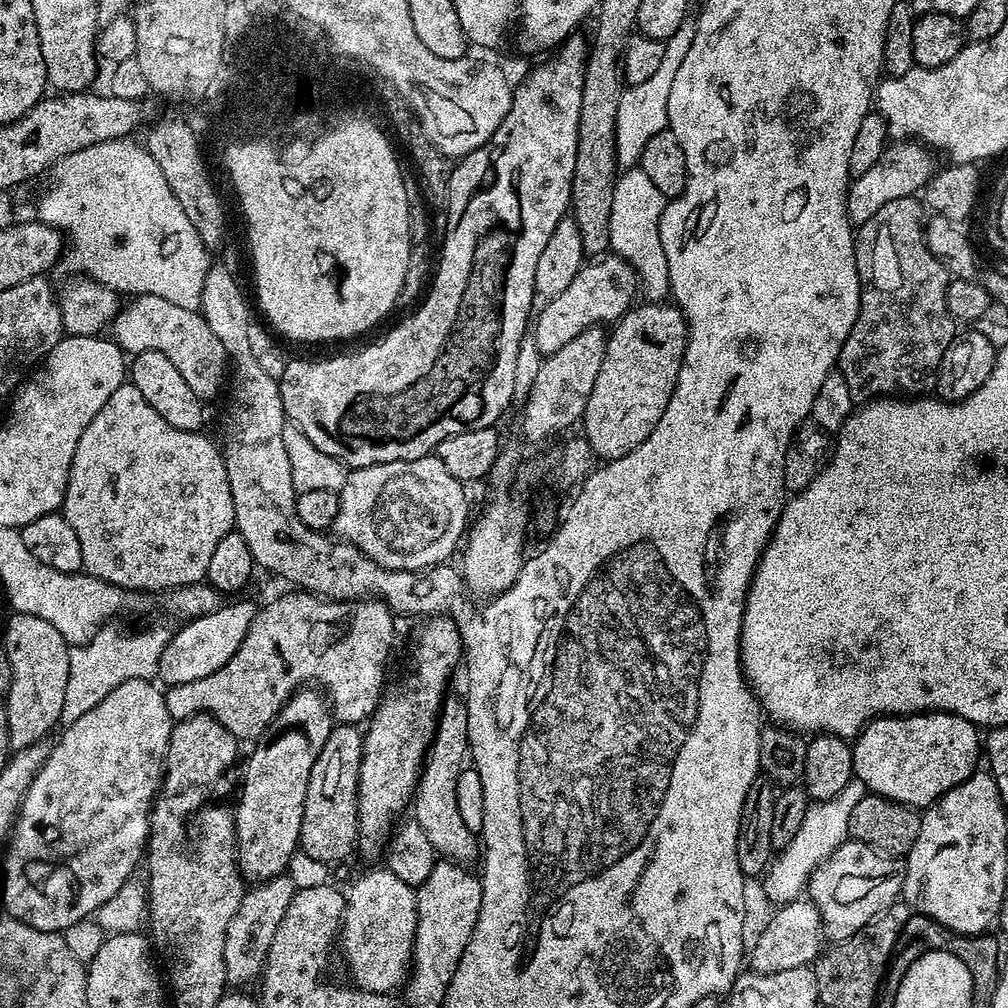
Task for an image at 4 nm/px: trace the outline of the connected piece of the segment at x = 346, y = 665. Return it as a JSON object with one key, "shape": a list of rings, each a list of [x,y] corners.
{"shape":[[[303,590],[288,591],[292,592],[270,601],[265,608],[257,611],[254,622],[250,622],[250,630],[246,630],[246,638],[242,638],[242,646],[238,646],[234,658],[230,658],[222,670],[214,670],[210,678],[202,678],[198,682],[173,684],[164,692],[166,710],[170,710],[173,721],[207,712],[222,722],[222,726],[226,726],[237,741],[251,741],[268,729],[270,722],[295,692],[311,684],[323,689],[333,717],[341,724],[360,726],[376,713],[385,691],[384,671],[388,668],[388,655],[392,652],[392,639],[396,636],[392,609],[375,598],[326,600]]]}

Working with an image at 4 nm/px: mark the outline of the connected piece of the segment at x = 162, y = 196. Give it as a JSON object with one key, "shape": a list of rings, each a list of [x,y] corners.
{"shape":[[[125,138],[98,142],[59,160],[50,172],[52,185],[40,200],[38,220],[66,237],[62,264],[72,274],[83,274],[120,294],[147,294],[166,298],[174,306],[199,309],[202,286],[210,267],[209,249],[204,247],[190,218],[186,218],[186,210],[178,206],[178,198],[174,198],[166,174],[158,170],[158,162],[154,162],[143,143],[134,141]]]}

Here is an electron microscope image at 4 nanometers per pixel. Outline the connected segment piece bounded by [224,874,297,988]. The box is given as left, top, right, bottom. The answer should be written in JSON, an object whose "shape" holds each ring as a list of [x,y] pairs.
{"shape":[[[286,874],[265,880],[253,888],[255,890],[245,891],[239,910],[228,927],[227,942],[224,944],[224,965],[228,984],[236,988],[246,986],[244,984],[253,979],[254,982],[263,973],[274,933],[285,917],[286,909],[297,889],[296,884]]]}

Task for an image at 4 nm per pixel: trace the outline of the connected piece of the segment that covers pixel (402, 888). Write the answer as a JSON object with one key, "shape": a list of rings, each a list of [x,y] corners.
{"shape":[[[380,866],[362,875],[345,897],[340,936],[352,936],[352,952],[342,952],[357,987],[365,992],[391,993],[408,978],[413,942],[419,922],[419,895],[415,887]]]}

